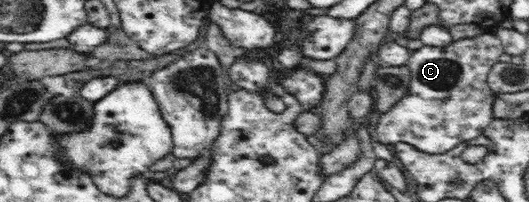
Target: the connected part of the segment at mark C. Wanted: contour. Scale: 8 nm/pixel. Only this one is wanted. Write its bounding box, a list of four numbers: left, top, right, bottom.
[372,31,505,154]

